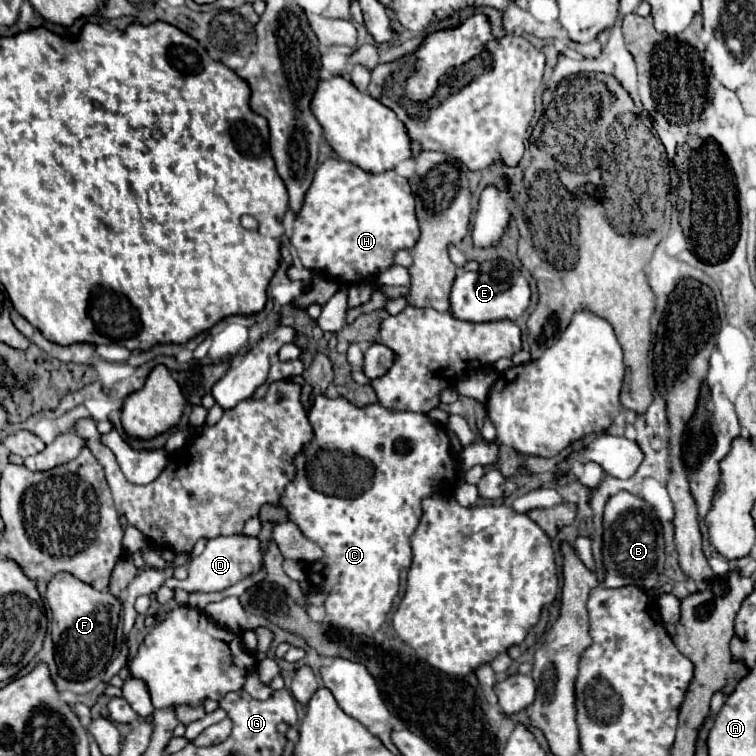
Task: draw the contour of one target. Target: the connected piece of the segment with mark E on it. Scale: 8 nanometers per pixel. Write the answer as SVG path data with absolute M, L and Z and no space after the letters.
M485 261L479 271L459 273L451 287L451 315L461 321L487 323L487 321L515 321L529 307L531 289L527 279L507 261Z

